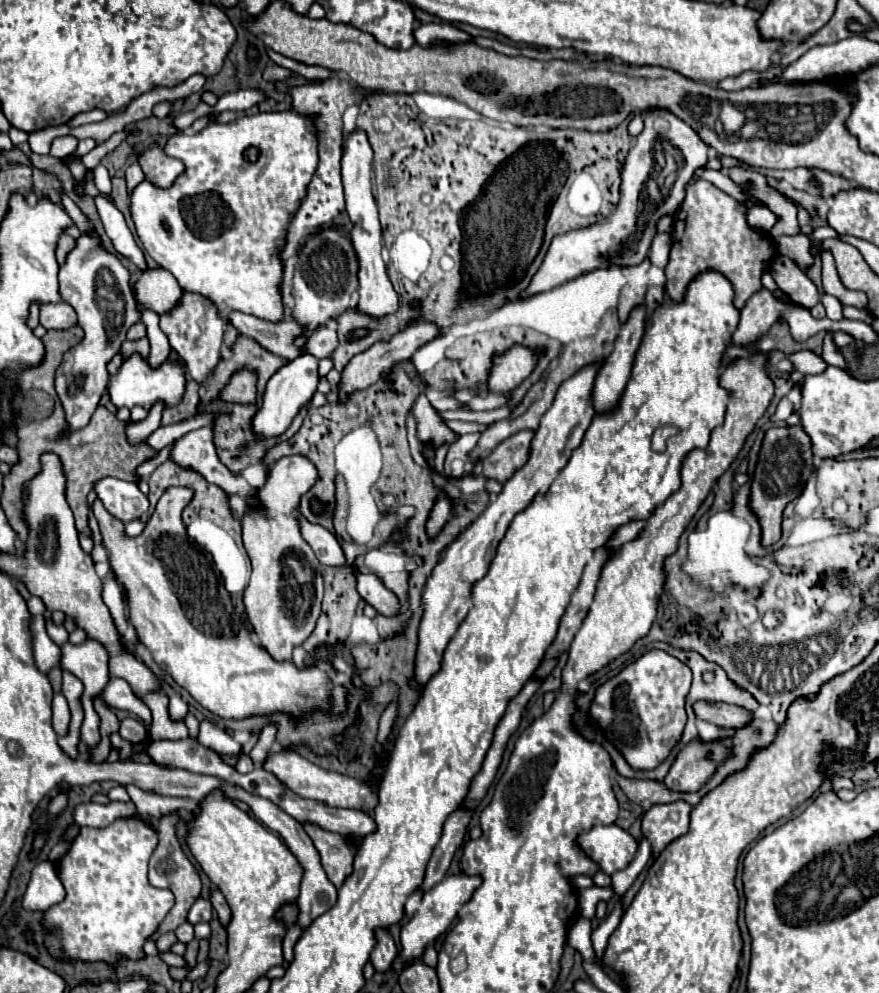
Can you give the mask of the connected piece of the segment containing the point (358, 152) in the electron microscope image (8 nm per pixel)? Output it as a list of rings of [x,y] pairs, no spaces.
[[[353,130],[345,134],[343,138],[343,150],[341,150],[341,178],[343,178],[343,190],[345,190],[345,202],[347,202],[347,214],[351,222],[355,224],[351,230],[353,246],[359,258],[359,306],[357,310],[361,314],[367,314],[371,318],[383,318],[389,314],[395,314],[399,308],[399,296],[387,276],[387,266],[381,256],[381,224],[377,216],[377,204],[373,198],[373,150],[367,140],[367,134],[363,130]]]

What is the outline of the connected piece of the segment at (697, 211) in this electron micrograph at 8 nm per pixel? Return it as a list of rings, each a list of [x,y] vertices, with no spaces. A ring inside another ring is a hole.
[[[695,180],[687,186],[687,196],[685,202],[681,204],[675,222],[673,222],[673,246],[669,252],[669,262],[665,266],[665,292],[669,294],[669,298],[673,300],[681,300],[683,292],[689,284],[689,280],[693,276],[697,276],[701,270],[719,270],[721,274],[725,274],[731,284],[735,286],[735,306],[741,308],[747,298],[751,294],[755,294],[757,290],[761,290],[761,270],[769,266],[769,260],[775,256],[775,246],[773,246],[773,238],[765,232],[753,230],[747,222],[745,222],[745,212],[741,206],[737,206],[737,202],[725,194],[723,190],[715,188],[711,182],[707,180]]]

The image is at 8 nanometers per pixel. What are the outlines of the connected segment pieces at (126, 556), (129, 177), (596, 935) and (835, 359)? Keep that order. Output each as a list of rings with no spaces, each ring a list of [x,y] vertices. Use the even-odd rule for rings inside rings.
[[[167,488],[159,498],[153,516],[149,518],[145,530],[129,538],[125,534],[125,526],[121,520],[115,520],[103,508],[103,502],[97,498],[93,502],[93,512],[101,528],[103,546],[109,554],[109,566],[115,574],[115,580],[127,594],[129,604],[129,622],[133,624],[139,642],[151,652],[153,660],[181,686],[185,688],[203,708],[219,714],[221,718],[247,718],[255,714],[271,714],[271,712],[287,712],[297,718],[301,712],[313,708],[329,708],[335,712],[345,710],[345,690],[341,686],[327,688],[327,674],[317,666],[311,668],[295,668],[291,662],[275,662],[259,644],[249,638],[249,628],[243,624],[231,626],[233,604],[223,586],[221,572],[215,568],[211,556],[189,540],[185,524],[181,520],[183,508],[189,504],[193,492],[189,488]],[[335,698],[335,704],[329,702]]]
[[[131,164],[131,166],[127,168],[125,180],[127,180],[127,192],[129,192],[129,196],[131,196],[131,192],[135,190],[135,184],[139,184],[139,180],[145,180],[139,164]]]
[[[617,902],[615,904],[615,908],[613,908],[613,912],[593,930],[593,934],[591,934],[591,942],[593,942],[593,950],[595,950],[595,958],[597,958],[597,962],[601,964],[601,960],[603,960],[603,952],[605,952],[605,948],[607,948],[607,940],[609,940],[609,936],[611,936],[611,932],[617,928],[617,924],[619,924],[619,920],[621,920],[621,902]]]
[[[827,330],[825,334],[825,340],[823,340],[823,352],[821,352],[823,360],[831,366],[837,366],[837,368],[845,368],[845,358],[841,354],[841,350],[837,348],[835,340],[833,340],[833,330]]]

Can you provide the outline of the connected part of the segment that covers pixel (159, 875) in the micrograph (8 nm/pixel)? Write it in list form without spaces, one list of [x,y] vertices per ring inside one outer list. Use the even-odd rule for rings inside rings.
[[[163,816],[159,820],[159,828],[157,828],[157,832],[159,832],[159,844],[157,844],[157,848],[155,848],[155,852],[153,852],[151,860],[149,860],[149,882],[155,888],[167,888],[167,890],[171,890],[175,894],[175,906],[171,908],[171,912],[167,914],[167,918],[163,920],[163,924],[157,928],[155,936],[151,936],[153,942],[161,934],[165,934],[169,930],[175,930],[179,924],[185,922],[185,916],[187,916],[191,904],[197,900],[197,896],[201,892],[201,880],[199,880],[193,864],[183,854],[181,842],[175,838],[175,822],[177,822],[175,816]]]

